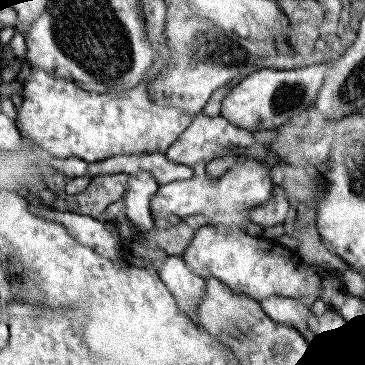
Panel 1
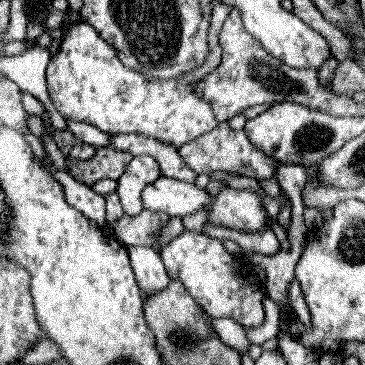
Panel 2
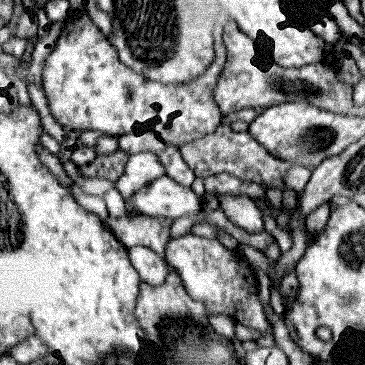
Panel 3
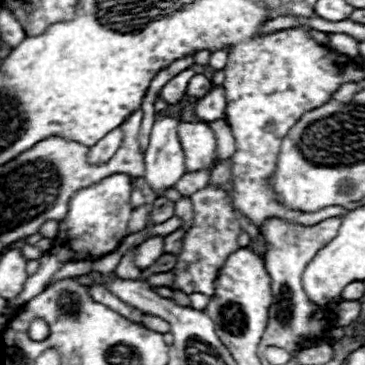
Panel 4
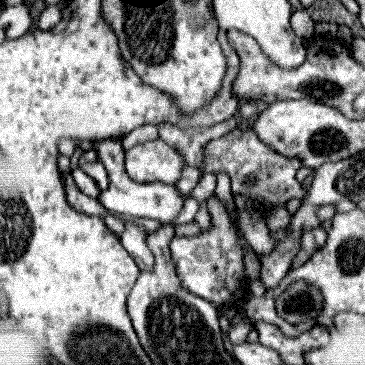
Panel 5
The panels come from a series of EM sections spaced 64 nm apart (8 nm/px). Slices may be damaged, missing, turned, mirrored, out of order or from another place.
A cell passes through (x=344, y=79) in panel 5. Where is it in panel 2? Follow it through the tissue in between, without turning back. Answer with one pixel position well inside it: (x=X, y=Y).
(x=249, y=76)

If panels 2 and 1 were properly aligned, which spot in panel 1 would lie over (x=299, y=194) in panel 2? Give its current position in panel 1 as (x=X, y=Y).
(x=296, y=154)

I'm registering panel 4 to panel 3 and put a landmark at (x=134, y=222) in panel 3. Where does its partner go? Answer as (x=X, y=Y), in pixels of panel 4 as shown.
(x=140, y=136)

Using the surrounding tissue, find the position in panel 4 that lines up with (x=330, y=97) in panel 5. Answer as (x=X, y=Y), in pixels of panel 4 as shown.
(x=277, y=325)

